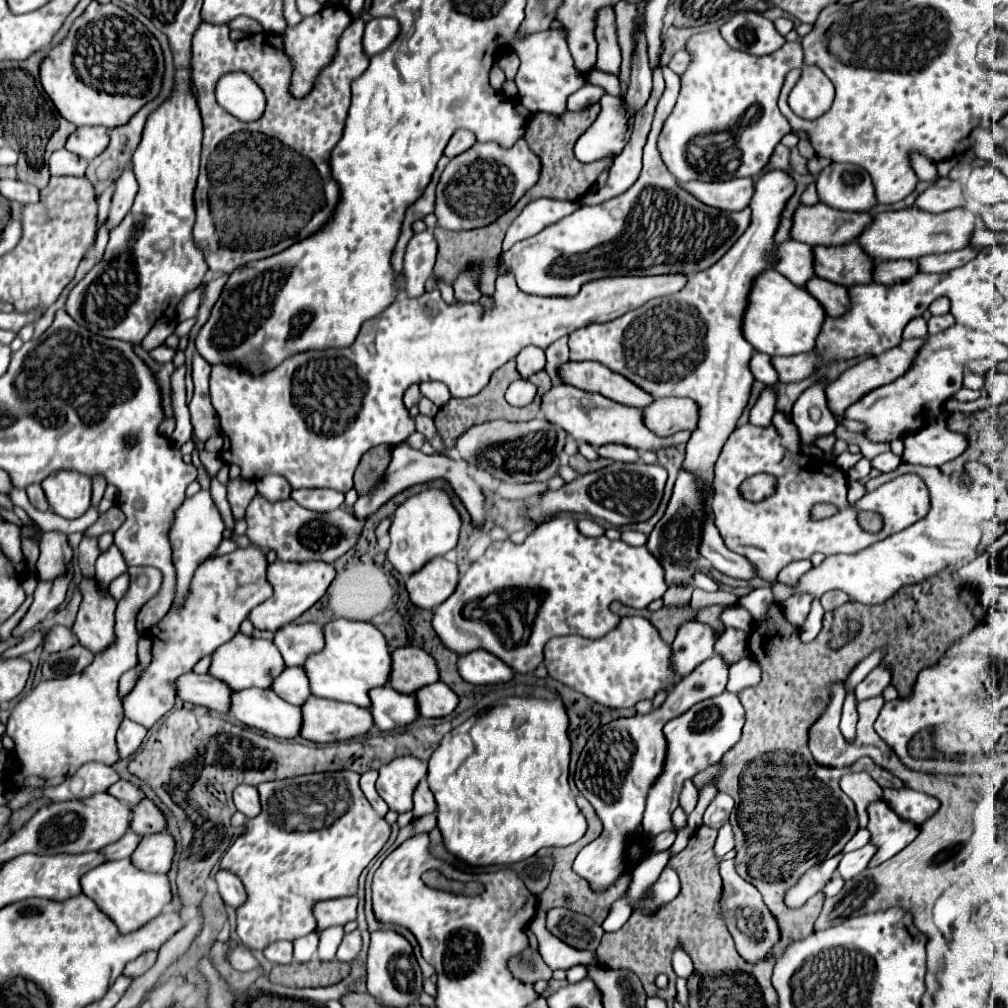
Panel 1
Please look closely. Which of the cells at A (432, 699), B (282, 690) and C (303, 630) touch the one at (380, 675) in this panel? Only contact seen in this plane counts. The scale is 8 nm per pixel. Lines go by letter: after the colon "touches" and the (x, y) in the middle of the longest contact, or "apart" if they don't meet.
A: apart
B: touches (308, 680)
C: touches (321, 650)

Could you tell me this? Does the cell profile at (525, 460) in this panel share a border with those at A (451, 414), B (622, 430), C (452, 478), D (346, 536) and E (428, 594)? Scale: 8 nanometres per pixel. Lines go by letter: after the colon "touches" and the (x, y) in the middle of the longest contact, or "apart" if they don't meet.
A: touches (498, 419)
B: touches (556, 424)
C: touches (464, 460)
D: apart
E: apart

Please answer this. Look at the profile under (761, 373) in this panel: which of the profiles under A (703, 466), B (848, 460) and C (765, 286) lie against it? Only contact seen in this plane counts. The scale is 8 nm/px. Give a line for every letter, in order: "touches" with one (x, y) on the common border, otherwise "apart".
A: touches (750, 366)
B: apart
C: touches (764, 353)

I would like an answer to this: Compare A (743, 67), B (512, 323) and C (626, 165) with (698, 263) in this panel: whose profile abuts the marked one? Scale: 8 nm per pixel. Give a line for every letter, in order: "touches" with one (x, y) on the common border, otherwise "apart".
A: touches (660, 133)
B: touches (552, 296)
C: touches (642, 149)

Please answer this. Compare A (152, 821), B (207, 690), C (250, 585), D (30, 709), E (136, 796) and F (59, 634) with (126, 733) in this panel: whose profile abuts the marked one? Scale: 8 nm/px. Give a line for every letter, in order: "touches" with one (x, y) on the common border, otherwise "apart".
A: apart
B: apart
C: touches (137, 722)
D: touches (115, 739)
E: apart
F: apart

